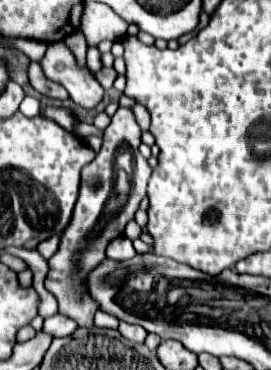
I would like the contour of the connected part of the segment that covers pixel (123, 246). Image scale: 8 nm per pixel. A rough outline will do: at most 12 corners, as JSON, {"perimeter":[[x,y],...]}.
{"perimeter":[[116,237],[106,257],[124,261],[136,255],[128,237]]}

